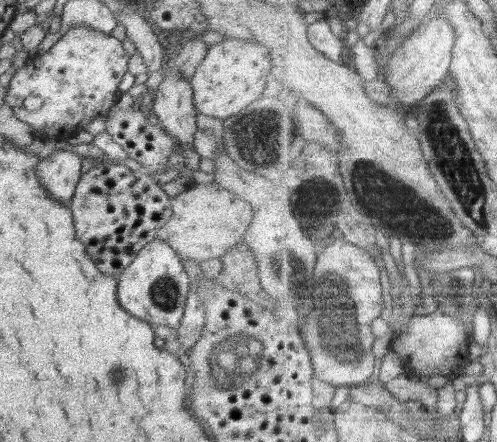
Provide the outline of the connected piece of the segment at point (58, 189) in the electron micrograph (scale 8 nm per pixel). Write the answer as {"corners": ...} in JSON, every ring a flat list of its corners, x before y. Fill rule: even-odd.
{"corners":[[63,149,42,159,37,173,43,187,54,198,70,204,82,176,82,160,80,155]]}

